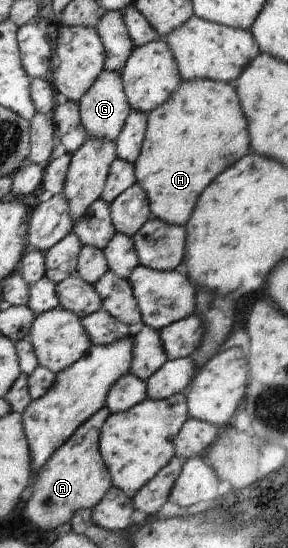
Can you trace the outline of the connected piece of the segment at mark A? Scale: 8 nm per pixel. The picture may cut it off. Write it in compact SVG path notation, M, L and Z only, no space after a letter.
M107 407L86 420L75 434L60 446L36 474L32 482L32 493L24 506L24 516L43 532L72 522L77 511L95 508L112 487L112 473L109 472L100 451L100 440L104 424L111 416Z

